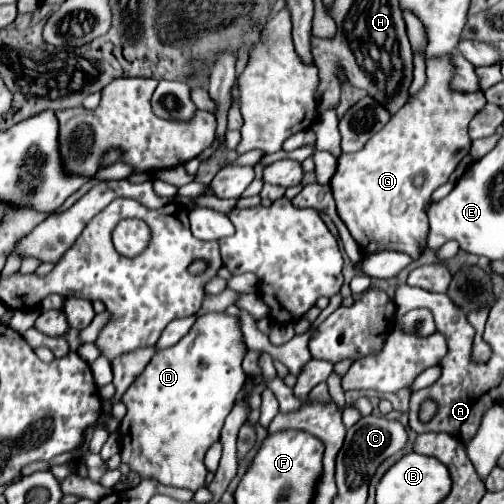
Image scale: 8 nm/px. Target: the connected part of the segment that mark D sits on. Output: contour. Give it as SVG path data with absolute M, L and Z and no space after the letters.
M216 312L198 316L178 344L158 350L122 396L128 410L118 430L122 462L142 480L152 478L192 492L202 488L208 474L204 454L220 438L224 420L244 386L244 354L236 318Z

